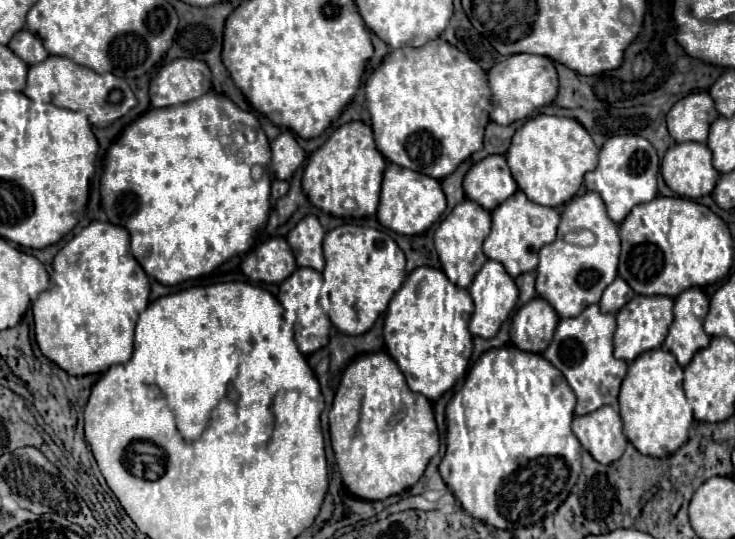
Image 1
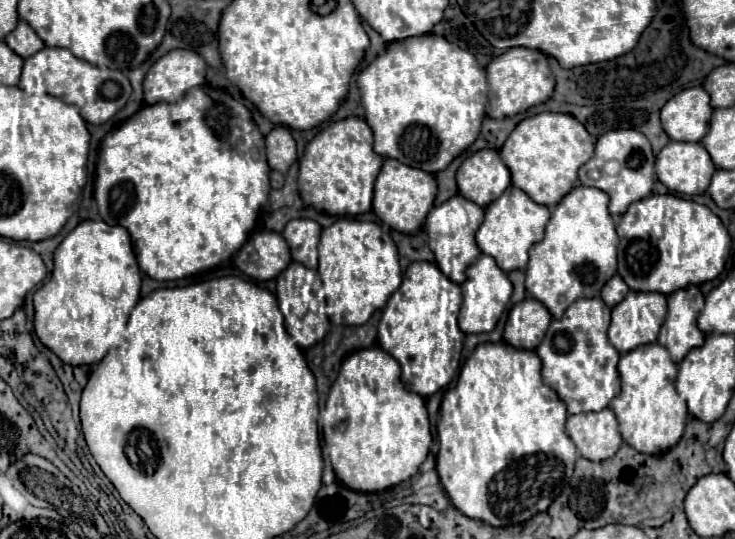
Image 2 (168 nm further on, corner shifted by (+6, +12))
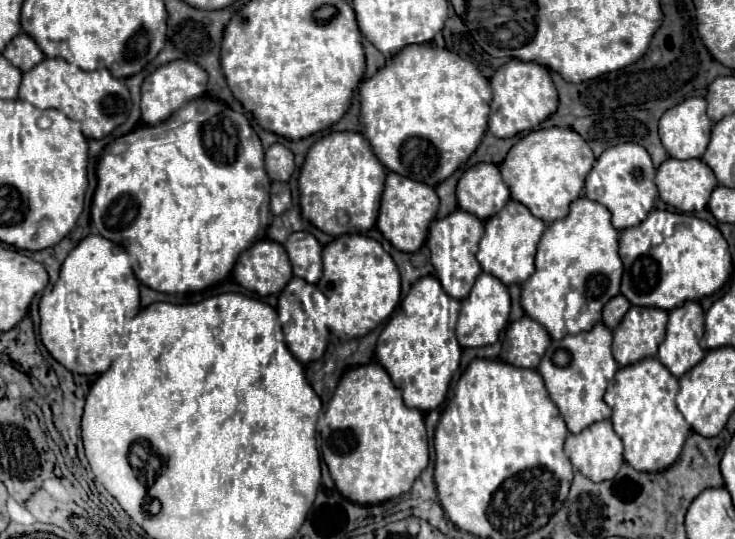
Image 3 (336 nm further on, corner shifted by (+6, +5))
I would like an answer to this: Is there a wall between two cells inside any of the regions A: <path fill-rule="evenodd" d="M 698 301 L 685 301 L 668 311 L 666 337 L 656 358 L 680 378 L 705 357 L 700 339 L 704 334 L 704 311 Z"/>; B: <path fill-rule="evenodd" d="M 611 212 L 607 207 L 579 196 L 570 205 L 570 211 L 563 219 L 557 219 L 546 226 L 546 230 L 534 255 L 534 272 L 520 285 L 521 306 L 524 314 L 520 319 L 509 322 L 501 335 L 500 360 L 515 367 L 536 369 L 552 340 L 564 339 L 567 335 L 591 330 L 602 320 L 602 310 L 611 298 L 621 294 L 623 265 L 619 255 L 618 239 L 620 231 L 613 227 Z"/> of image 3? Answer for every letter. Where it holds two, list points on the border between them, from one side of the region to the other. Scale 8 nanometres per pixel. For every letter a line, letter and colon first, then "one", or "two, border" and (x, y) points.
A: one
B: two, border (524, 314), (534, 318), (552, 339)

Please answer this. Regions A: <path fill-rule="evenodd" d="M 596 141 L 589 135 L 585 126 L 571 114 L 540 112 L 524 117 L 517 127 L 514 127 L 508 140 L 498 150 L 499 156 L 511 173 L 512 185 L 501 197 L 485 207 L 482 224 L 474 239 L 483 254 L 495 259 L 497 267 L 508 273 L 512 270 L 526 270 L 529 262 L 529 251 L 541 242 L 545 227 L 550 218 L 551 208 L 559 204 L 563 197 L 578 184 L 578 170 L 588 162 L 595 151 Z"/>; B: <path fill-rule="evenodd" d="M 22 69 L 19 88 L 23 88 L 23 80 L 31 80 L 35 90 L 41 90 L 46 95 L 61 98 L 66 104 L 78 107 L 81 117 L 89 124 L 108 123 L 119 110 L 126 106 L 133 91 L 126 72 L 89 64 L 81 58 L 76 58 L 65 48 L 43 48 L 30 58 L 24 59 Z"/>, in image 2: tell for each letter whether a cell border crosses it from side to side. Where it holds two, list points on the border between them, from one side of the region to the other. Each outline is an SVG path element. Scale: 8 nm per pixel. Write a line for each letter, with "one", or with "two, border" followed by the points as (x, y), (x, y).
A: two, border (511, 185), (522, 189), (537, 203), (547, 205), (550, 208)
B: one

